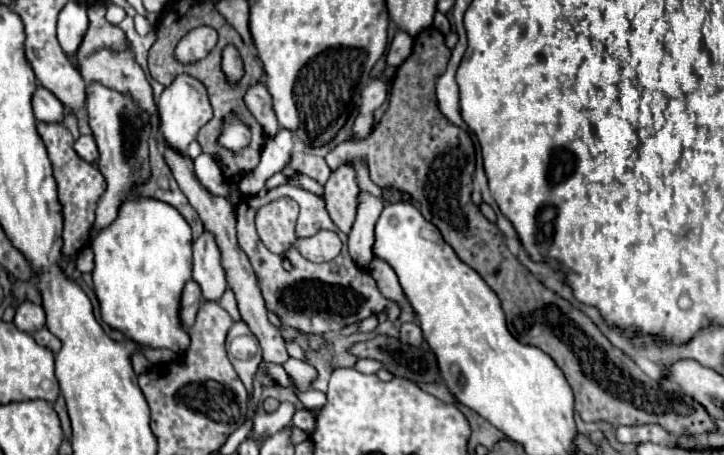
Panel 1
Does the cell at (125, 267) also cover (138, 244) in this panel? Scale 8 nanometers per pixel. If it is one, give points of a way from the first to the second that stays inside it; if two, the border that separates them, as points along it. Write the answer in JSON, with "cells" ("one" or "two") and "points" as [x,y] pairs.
{"cells":"one","points":[[130,274]]}

